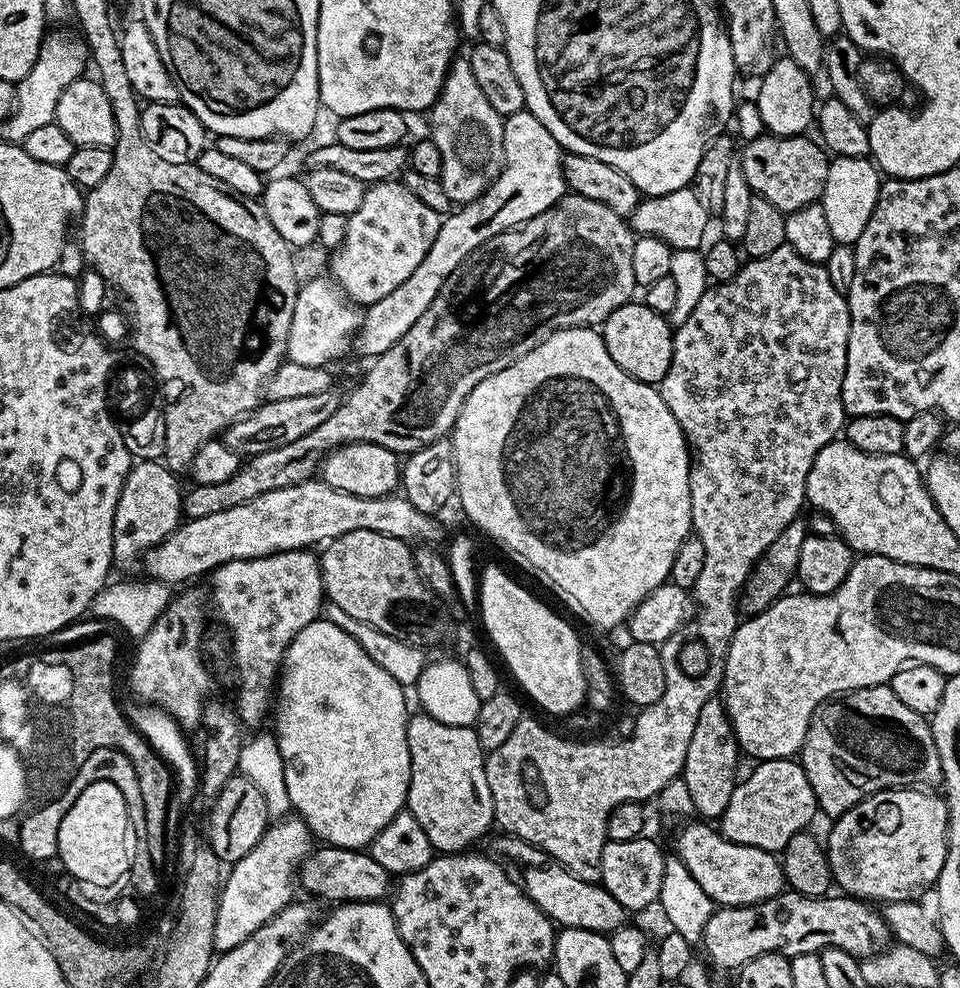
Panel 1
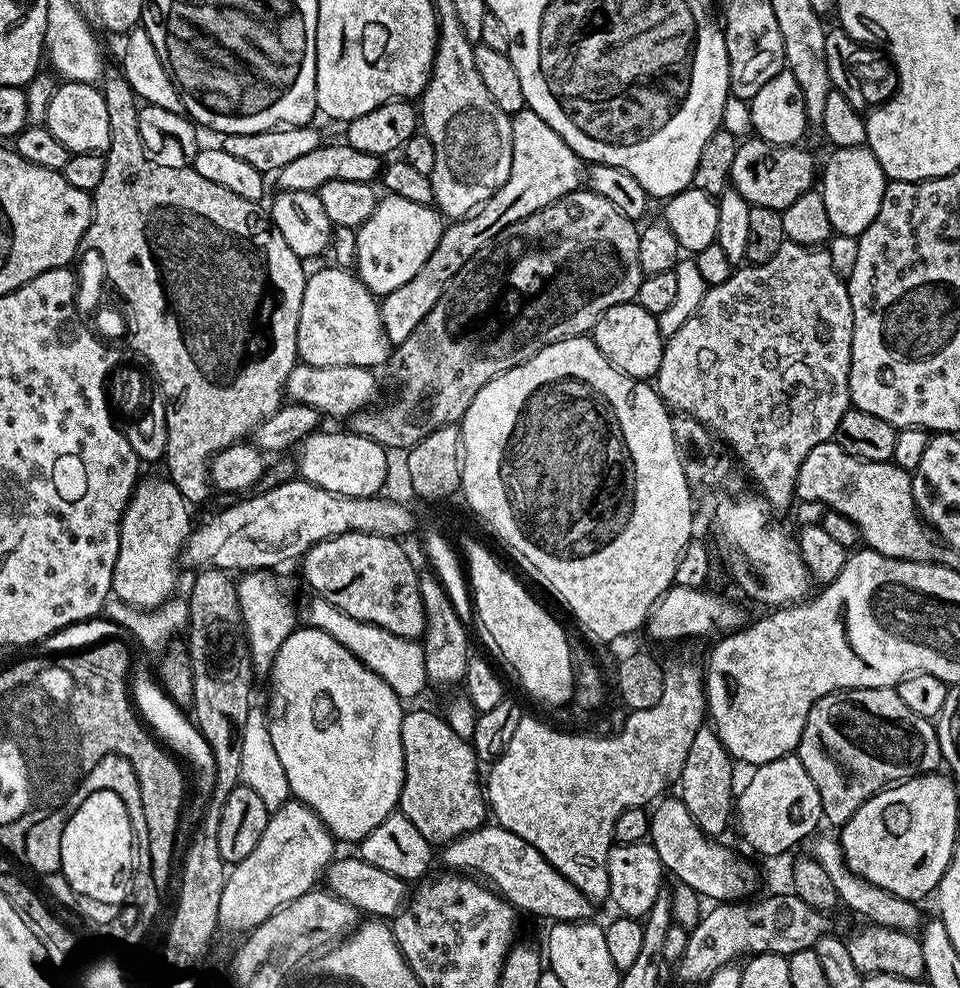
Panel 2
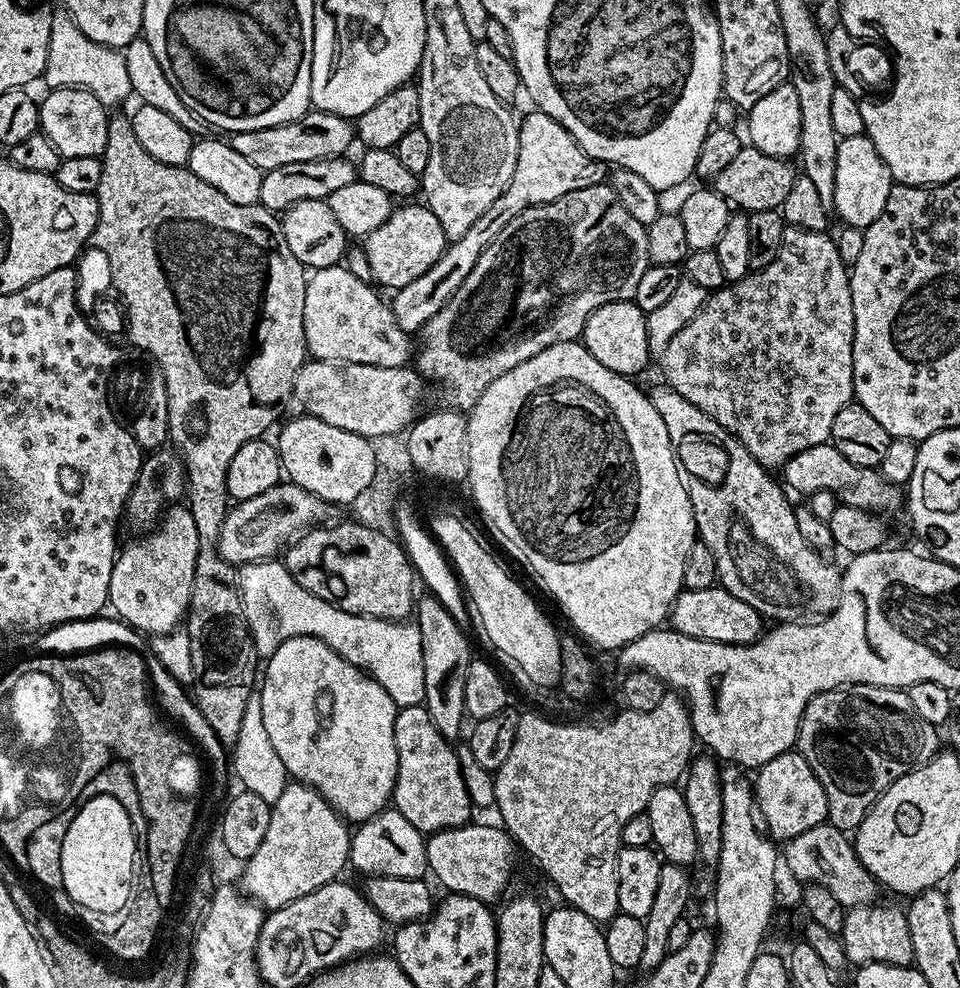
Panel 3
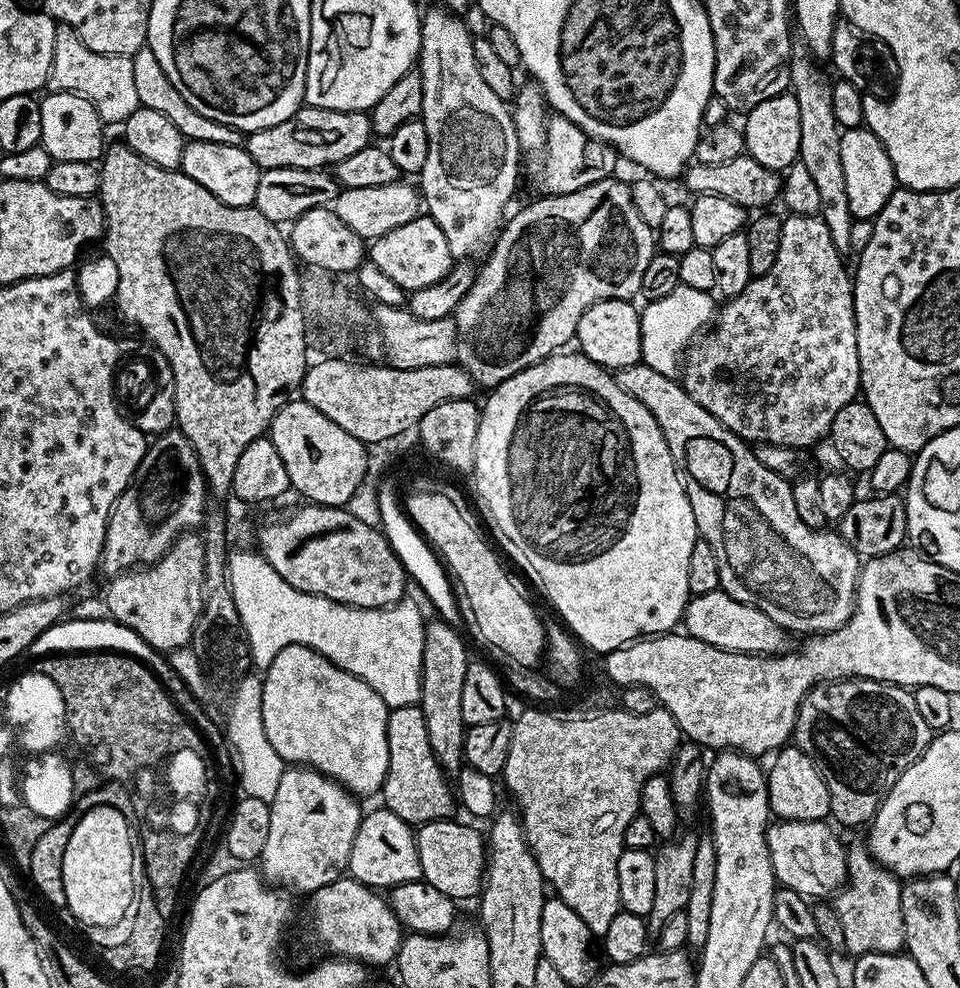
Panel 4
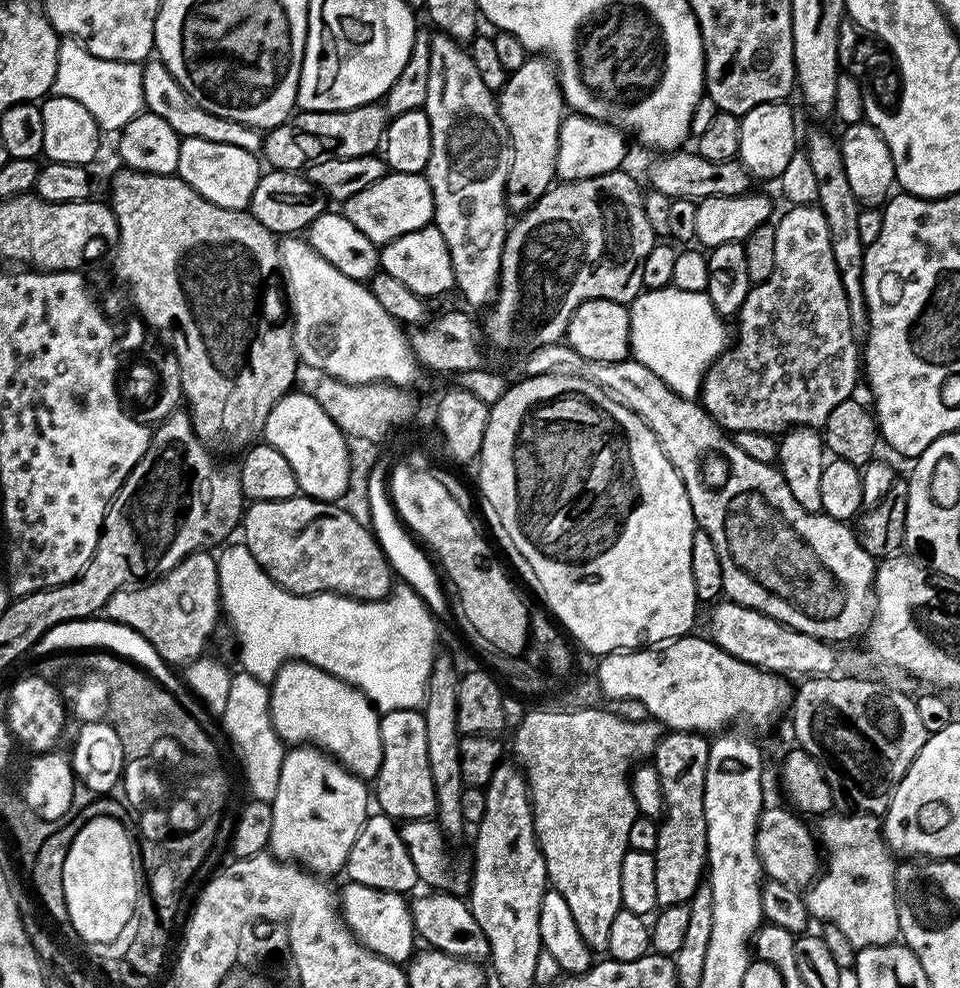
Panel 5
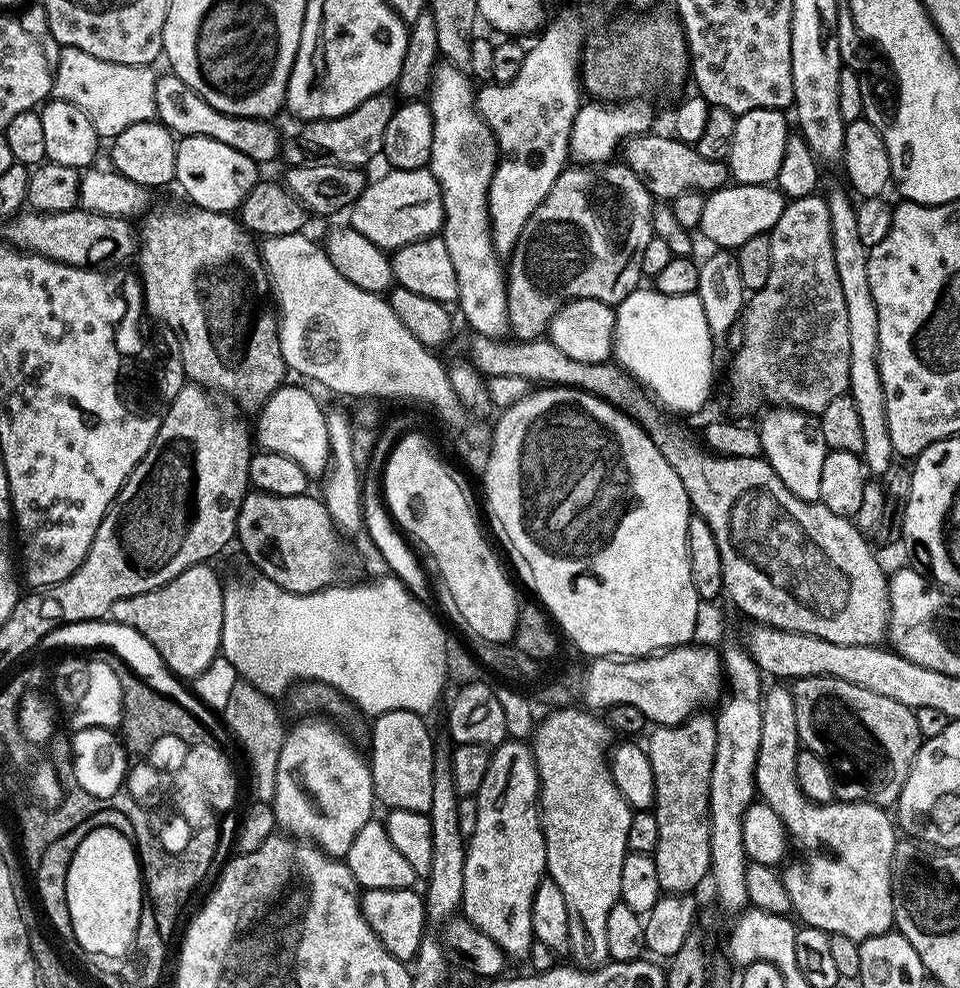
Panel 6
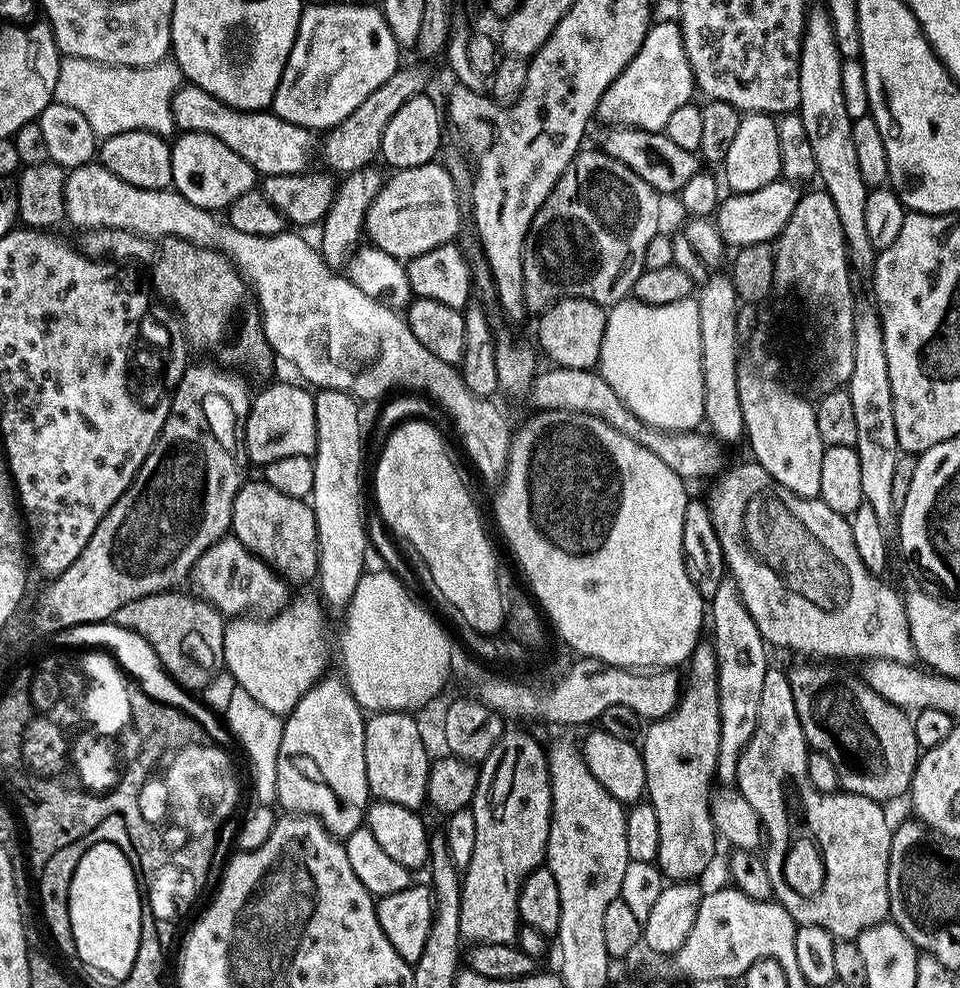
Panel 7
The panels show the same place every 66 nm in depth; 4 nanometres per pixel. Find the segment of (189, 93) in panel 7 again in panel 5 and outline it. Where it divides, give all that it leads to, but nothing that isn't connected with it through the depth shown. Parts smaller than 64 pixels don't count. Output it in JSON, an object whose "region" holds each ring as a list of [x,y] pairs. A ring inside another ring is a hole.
{"region":[[[152,58],[142,67],[142,92],[144,94],[144,108],[158,114],[158,118],[166,118],[170,126],[174,126],[176,133],[183,137],[197,136],[206,138],[206,142],[226,142],[226,146],[238,146],[247,152],[259,153],[262,148],[262,132],[259,128],[251,128],[242,122],[234,122],[230,118],[211,116],[202,106],[195,104],[178,86],[174,74],[166,70],[166,66],[159,58]]]}

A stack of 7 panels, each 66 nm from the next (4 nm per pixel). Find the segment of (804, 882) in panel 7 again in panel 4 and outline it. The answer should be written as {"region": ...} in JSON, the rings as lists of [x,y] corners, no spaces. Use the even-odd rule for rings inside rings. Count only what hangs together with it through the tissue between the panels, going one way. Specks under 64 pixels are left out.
{"region":[[[854,846],[848,848],[848,878],[843,888],[834,896],[834,907],[840,916],[842,922],[842,931],[846,933],[846,949],[853,957],[864,956],[867,952],[873,952],[874,954],[890,954],[891,952],[899,953],[904,948],[904,919],[902,918],[902,898],[900,897],[900,890],[902,884],[897,877],[893,876],[887,868],[883,868],[878,861],[872,857],[872,853],[868,851],[867,847],[860,846],[860,848],[854,848]]]}

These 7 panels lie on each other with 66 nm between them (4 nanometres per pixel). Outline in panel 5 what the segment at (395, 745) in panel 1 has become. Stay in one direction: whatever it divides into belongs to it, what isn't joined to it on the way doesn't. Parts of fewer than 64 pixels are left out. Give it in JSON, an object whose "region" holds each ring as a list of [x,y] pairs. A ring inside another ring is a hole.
{"region":[[[291,660],[284,664],[270,683],[270,718],[278,738],[288,746],[308,745],[327,752],[344,768],[349,768],[361,780],[371,781],[382,766],[382,734],[380,733],[381,713],[354,686],[334,678],[326,670],[305,660]]]}

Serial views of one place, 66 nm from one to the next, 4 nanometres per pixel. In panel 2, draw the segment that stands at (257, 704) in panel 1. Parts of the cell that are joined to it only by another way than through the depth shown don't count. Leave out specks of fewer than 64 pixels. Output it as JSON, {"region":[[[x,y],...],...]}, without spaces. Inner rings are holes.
{"region":[[[272,570],[245,572],[236,580],[236,597],[244,619],[244,633],[252,651],[252,667],[257,673],[271,673],[272,663],[286,638],[298,627],[296,608],[292,605],[292,588]]]}

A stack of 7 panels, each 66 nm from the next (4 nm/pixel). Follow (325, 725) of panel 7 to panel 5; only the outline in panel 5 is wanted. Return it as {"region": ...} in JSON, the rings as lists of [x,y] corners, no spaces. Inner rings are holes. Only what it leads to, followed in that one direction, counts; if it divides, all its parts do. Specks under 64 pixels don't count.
{"region":[[[292,746],[284,753],[278,790],[270,801],[274,826],[270,826],[268,848],[278,860],[295,862],[321,878],[345,871],[350,846],[368,820],[370,788],[349,768],[344,768],[318,748]]]}

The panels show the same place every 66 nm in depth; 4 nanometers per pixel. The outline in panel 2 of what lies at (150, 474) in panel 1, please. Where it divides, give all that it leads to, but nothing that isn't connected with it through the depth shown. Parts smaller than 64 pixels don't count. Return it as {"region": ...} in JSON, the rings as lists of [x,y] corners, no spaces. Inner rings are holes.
{"region":[[[167,478],[141,479],[137,483],[120,523],[118,562],[114,562],[114,578],[112,579],[112,596],[115,599],[121,600],[123,604],[129,604],[132,608],[155,610],[177,591],[176,560],[178,564],[188,537],[192,535],[194,521],[192,521],[191,511],[193,512],[193,509],[187,498],[178,490],[178,486],[172,484],[171,480]]]}

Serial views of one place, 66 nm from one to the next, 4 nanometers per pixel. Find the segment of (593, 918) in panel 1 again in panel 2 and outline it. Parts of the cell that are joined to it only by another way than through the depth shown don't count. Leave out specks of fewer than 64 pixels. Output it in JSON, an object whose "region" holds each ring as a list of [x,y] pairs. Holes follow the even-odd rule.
{"region":[[[495,822],[485,823],[478,830],[448,841],[442,852],[445,869],[487,882],[521,913],[545,916],[548,922],[587,921],[591,917],[588,915],[594,908],[593,901],[586,899],[565,876],[558,874],[558,870],[554,870],[554,866],[550,866],[550,862],[526,842],[526,838],[518,838],[518,834]]]}

